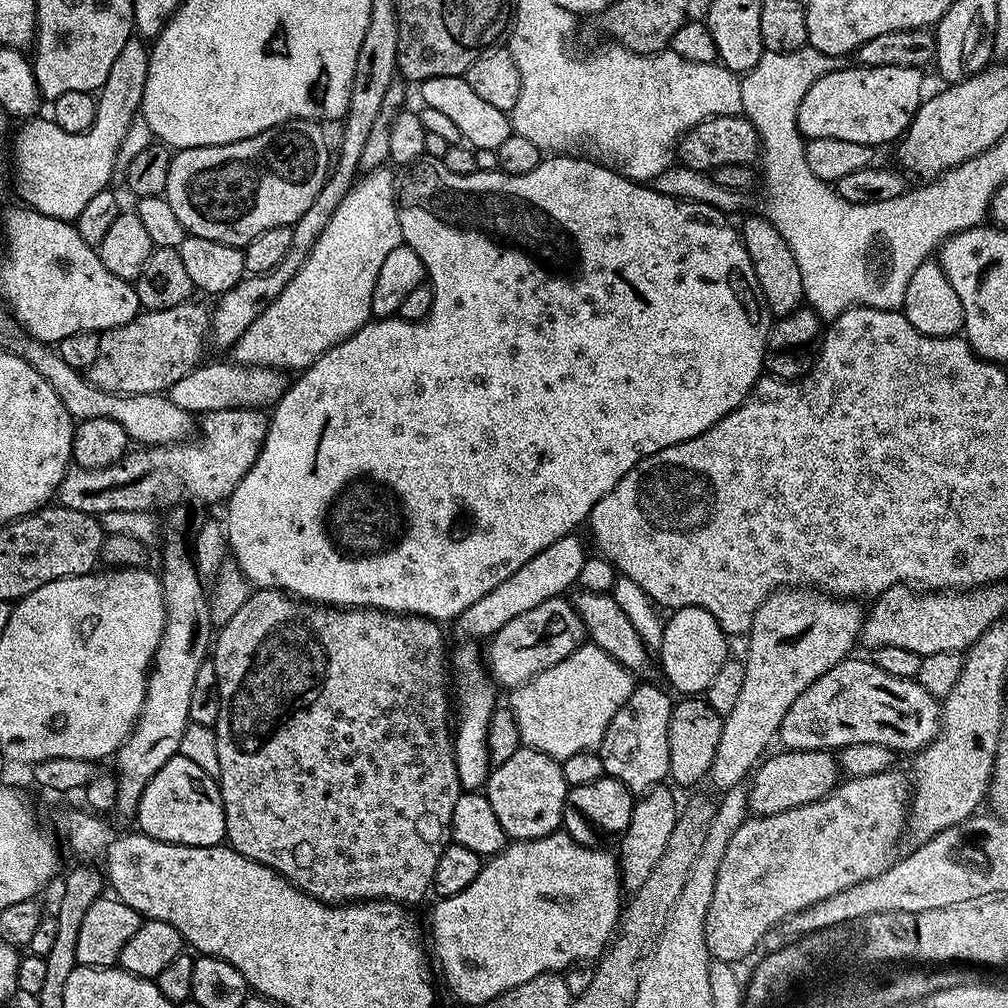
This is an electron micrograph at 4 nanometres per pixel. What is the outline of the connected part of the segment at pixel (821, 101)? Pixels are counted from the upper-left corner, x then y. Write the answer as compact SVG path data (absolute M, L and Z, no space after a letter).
M902 66L851 67L837 67L827 72L814 82L814 86L810 86L810 90L806 90L806 98L802 98L796 115L796 127L801 136L808 140L842 138L842 142L869 146L899 141L908 131L908 124L922 103L921 69Z

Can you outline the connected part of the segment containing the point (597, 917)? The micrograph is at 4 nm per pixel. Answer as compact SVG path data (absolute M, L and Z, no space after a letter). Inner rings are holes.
M563 830L552 832L537 840L518 840L509 843L504 851L491 857L481 867L478 878L474 878L474 882L470 882L470 886L466 886L466 890L462 890L453 896L437 899L435 901L437 904L432 908L432 948L430 944L430 952L438 968L438 963L440 963L449 990L464 1004L486 1006L493 998L501 996L506 990L510 990L514 986L522 986L522 982L530 982L530 978L538 978L538 974L543 972L563 973L574 964L595 961L600 953L608 947L615 933L616 925L620 922L622 911L620 866L613 853L611 856L610 853L604 851L603 847L587 848L578 842L574 842L574 838L570 838L567 832Z

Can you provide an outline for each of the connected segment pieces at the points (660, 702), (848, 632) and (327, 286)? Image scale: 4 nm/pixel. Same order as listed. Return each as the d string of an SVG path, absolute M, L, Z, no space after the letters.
M637 683L630 698L618 706L618 714L610 718L606 734L599 746L605 776L613 776L633 794L645 794L669 779L670 714L673 697L668 697L652 684Z
M807 586L782 588L778 592L772 592L762 602L762 606L754 614L752 631L746 636L748 656L743 657L746 678L742 691L738 703L734 705L734 710L730 710L730 714L724 717L722 738L714 754L710 773L710 780L712 779L714 787L727 790L741 785L769 751L768 743L777 739L782 718L786 718L786 710L794 706L794 698L798 698L798 694L802 694L806 686L822 678L826 670L830 670L838 662L849 659L851 652L848 651L854 646L857 647L860 629L864 627L866 615L865 609L863 607L860 609L856 604L859 603L855 599L829 596Z
M387 167L377 168L353 183L334 218L330 218L330 226L326 226L322 238L314 242L298 274L292 276L276 301L268 305L250 330L232 345L230 355L235 363L250 364L254 368L303 370L309 368L317 356L369 323L382 262L386 262L390 250L402 242L394 176L392 180L388 171Z

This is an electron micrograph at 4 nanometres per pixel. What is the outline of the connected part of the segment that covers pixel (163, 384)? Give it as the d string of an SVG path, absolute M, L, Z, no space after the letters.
M197 302L170 310L142 310L133 320L100 336L98 358L86 370L88 380L114 394L163 393L201 363L204 340L210 336L210 312Z

